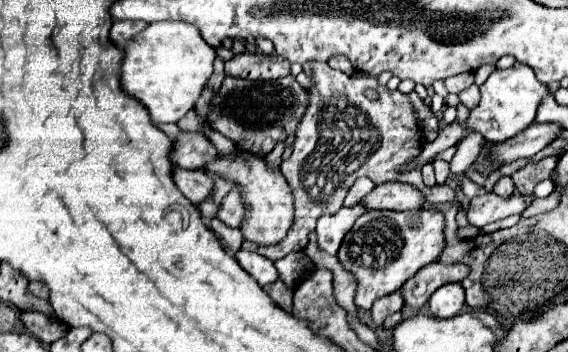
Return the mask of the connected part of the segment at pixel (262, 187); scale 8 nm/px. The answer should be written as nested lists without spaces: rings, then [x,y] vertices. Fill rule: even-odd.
[[[246,153],[238,159],[228,159],[222,157],[216,159],[216,163],[208,165],[210,173],[218,173],[220,177],[226,177],[238,185],[242,185],[242,195],[244,195],[244,203],[248,203],[248,219],[244,219],[244,223],[240,225],[244,239],[252,241],[256,245],[276,245],[280,243],[286,233],[288,227],[292,225],[294,219],[294,207],[292,207],[292,193],[290,187],[284,179],[284,175],[280,171],[272,171],[264,157]]]

